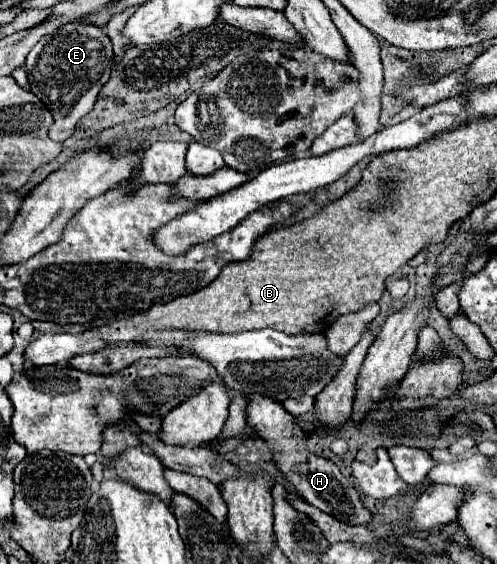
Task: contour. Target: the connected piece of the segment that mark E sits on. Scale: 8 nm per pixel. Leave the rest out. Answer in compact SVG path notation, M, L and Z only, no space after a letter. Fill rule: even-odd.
M66 24L64 28L58 28L58 32L44 36L30 50L30 54L26 58L26 72L28 72L30 90L42 100L42 104L46 104L46 108L54 116L54 124L48 130L50 140L64 142L66 138L70 138L74 134L74 128L80 122L80 118L86 116L92 110L92 106L96 104L98 92L108 82L108 78L112 74L112 68L114 68L112 42L110 42L110 38L106 36L106 32L102 28L92 26L92 24Z

